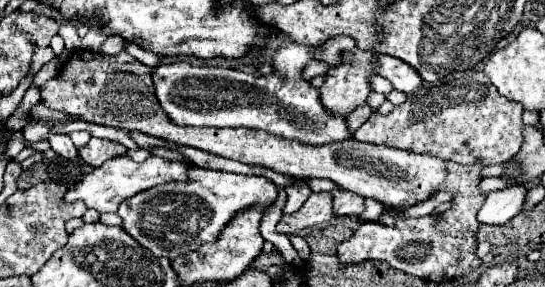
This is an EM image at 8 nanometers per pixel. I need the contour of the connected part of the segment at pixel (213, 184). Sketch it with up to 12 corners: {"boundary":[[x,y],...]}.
{"boundary":[[196,169],[118,207],[122,229],[176,259],[250,207],[274,181]]}

